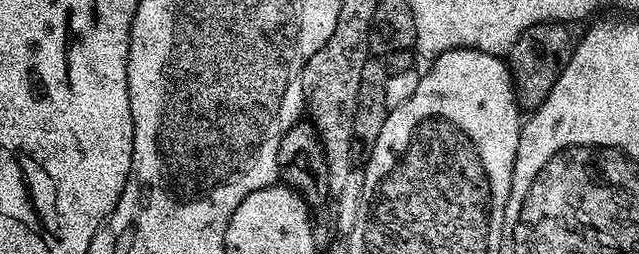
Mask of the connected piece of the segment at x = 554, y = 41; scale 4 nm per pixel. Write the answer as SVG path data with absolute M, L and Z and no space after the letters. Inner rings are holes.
M543 21L527 29L507 54L508 68L512 70L512 86L516 100L524 111L534 111L550 95L554 83L562 75L566 63L572 58L574 37L568 34L569 26L559 21Z

